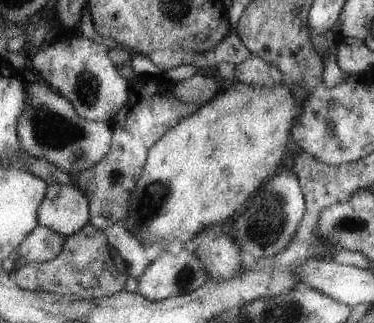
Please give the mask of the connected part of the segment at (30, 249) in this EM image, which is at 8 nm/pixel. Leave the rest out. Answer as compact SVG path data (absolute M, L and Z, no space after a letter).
M39 225L18 248L18 262L44 263L56 259L64 247L66 236Z

